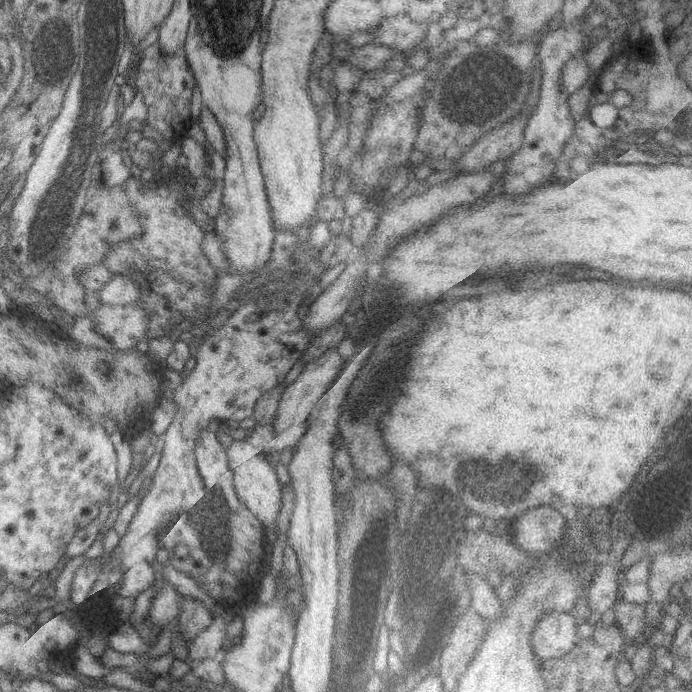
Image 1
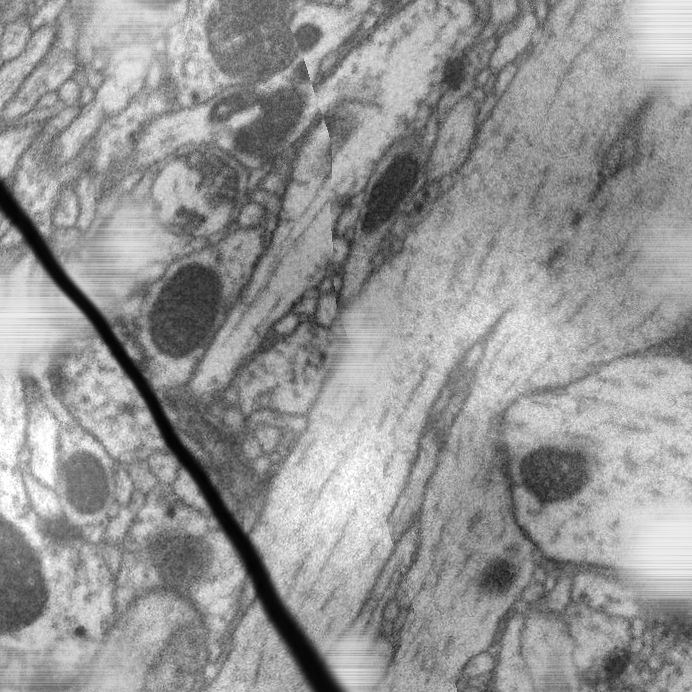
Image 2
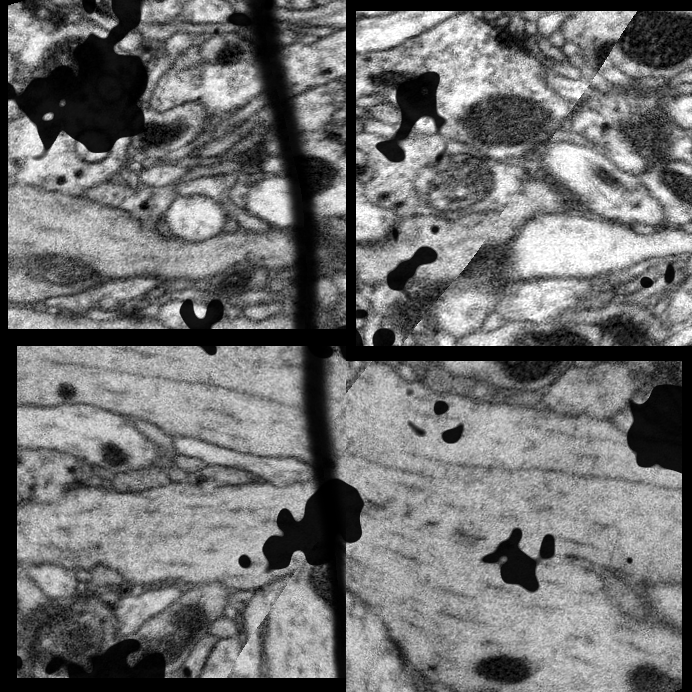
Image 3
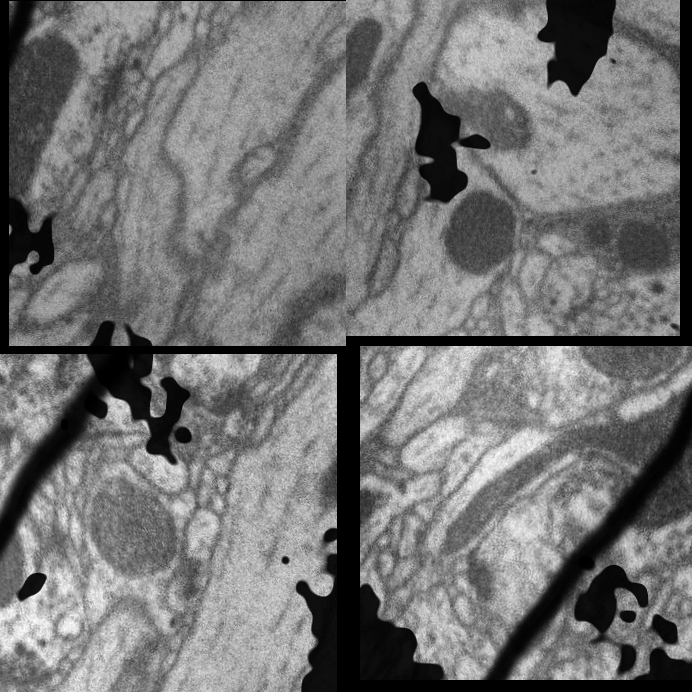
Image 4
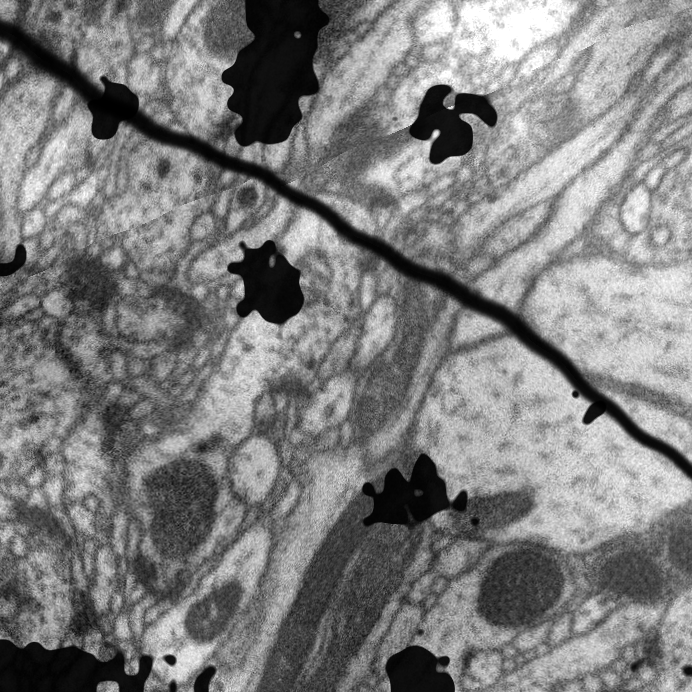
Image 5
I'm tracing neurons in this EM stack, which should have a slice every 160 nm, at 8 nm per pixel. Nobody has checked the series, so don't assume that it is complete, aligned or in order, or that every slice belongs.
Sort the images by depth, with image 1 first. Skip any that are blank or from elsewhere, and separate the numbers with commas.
1, 5, 4, 2, 3

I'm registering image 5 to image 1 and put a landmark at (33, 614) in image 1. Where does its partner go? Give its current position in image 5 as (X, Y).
(21, 533)

